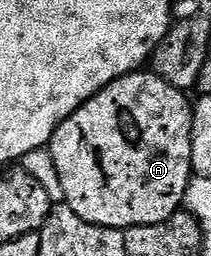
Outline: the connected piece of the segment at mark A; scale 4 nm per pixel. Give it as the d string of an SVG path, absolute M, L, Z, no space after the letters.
M139 69L120 77L109 83L100 93L92 96L76 113L72 113L54 131L50 139L48 149L52 153L52 161L56 161L56 173L60 176L60 185L64 188L65 206L76 213L76 217L84 217L92 225L101 227L117 227L125 229L128 227L143 227L144 225L156 225L168 217L172 217L186 202L186 190L192 178L190 166L192 165L192 103L187 92L176 89L146 69Z

